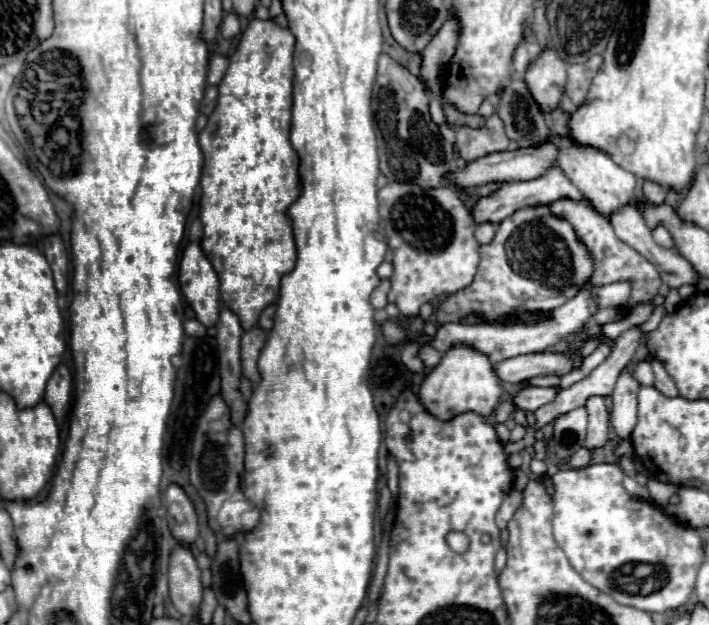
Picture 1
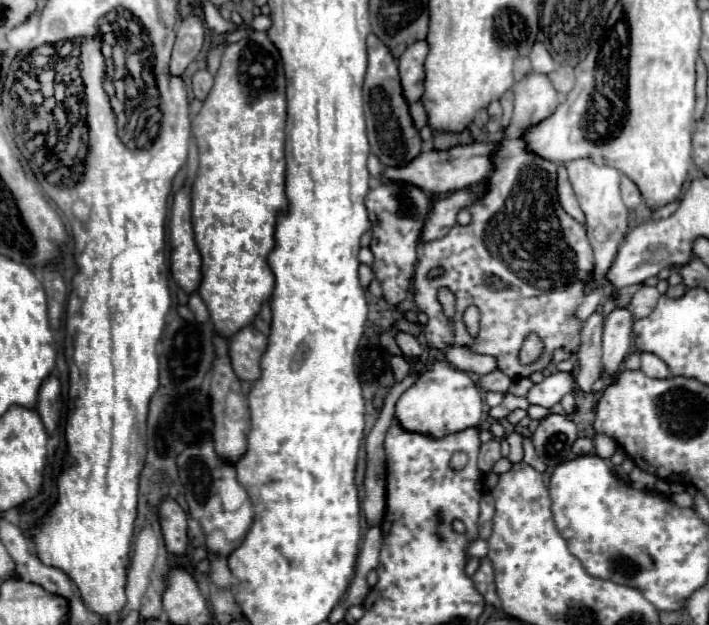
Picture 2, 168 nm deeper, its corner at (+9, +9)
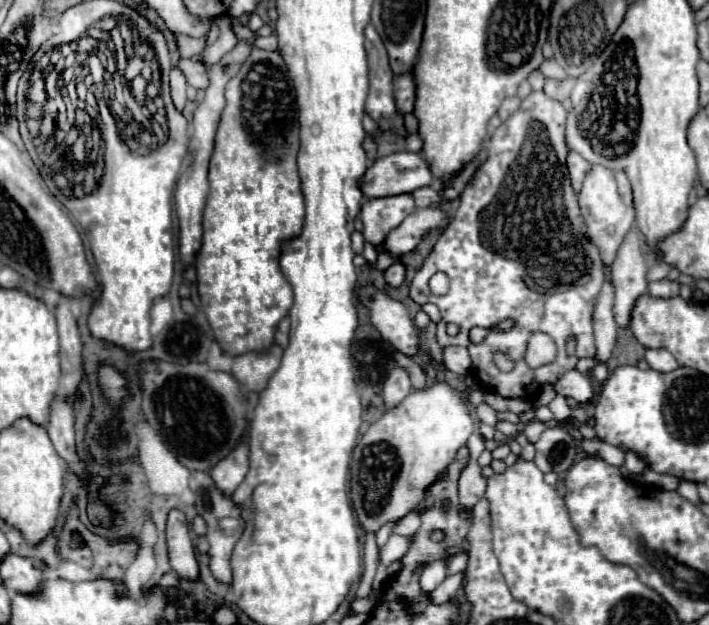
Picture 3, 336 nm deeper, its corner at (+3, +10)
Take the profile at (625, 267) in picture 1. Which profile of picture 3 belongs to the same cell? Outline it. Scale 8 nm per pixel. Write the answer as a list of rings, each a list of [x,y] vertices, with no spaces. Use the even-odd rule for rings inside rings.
[[[569,152],[569,158],[567,158],[567,168],[569,168],[571,186],[573,186],[575,194],[579,194],[581,184],[583,184],[583,178],[585,178],[585,172],[591,168],[591,164],[589,164],[585,158],[581,158],[579,154]]]

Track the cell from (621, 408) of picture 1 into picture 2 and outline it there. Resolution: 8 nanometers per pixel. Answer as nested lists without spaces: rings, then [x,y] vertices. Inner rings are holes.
[[[617,307],[605,317],[603,327],[603,367],[607,373],[617,373],[619,365],[631,347],[633,317],[629,307]]]

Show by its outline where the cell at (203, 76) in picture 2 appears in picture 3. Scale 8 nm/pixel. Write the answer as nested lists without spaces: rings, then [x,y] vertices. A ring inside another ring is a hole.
[[[181,60],[181,62],[179,62],[179,68],[185,72],[187,82],[189,82],[193,88],[205,90],[205,88],[209,86],[209,74],[207,74],[207,70],[205,70],[203,64],[193,62],[193,60]]]

